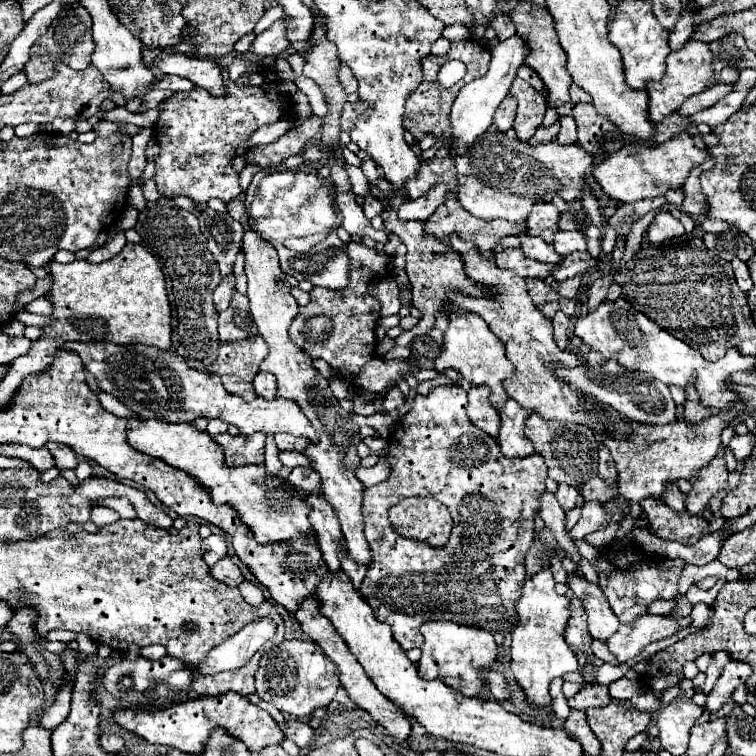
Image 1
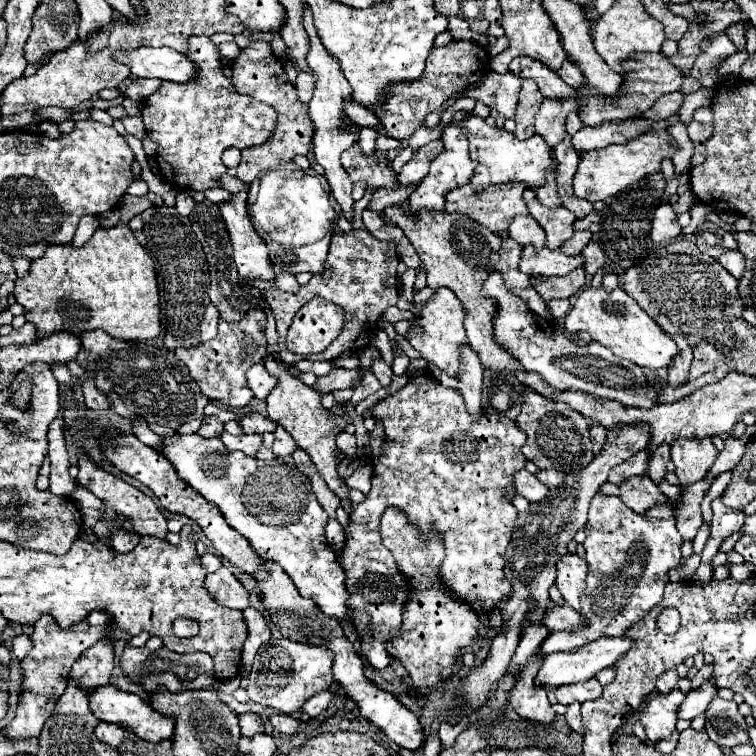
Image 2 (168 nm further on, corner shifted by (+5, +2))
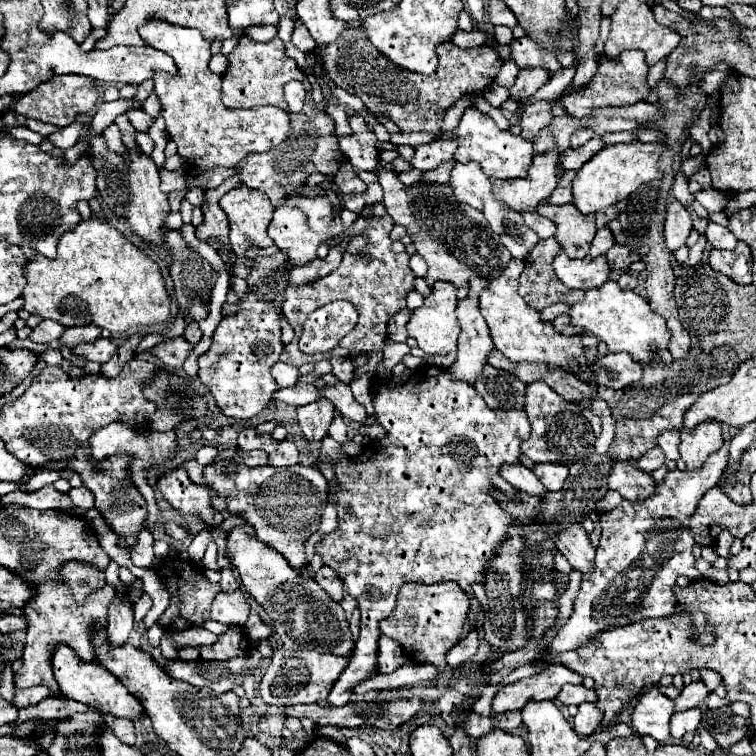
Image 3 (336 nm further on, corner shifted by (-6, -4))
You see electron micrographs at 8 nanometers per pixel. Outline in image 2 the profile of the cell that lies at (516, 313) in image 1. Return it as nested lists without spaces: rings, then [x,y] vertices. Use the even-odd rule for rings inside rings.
[[[390,204],[384,208],[384,216],[392,224],[400,226],[404,230],[404,236],[416,248],[426,270],[426,284],[432,290],[438,290],[442,286],[450,288],[460,300],[466,312],[466,318],[464,318],[466,336],[468,336],[470,346],[476,352],[480,352],[482,366],[490,370],[506,370],[506,372],[522,370],[520,364],[492,340],[492,318],[494,318],[496,306],[492,300],[480,294],[484,280],[488,278],[488,274],[496,268],[500,260],[502,238],[496,232],[484,226],[478,226],[470,216],[460,216],[460,212],[420,210],[416,214],[406,214],[402,204]],[[410,216],[416,216],[416,218],[410,218]]]

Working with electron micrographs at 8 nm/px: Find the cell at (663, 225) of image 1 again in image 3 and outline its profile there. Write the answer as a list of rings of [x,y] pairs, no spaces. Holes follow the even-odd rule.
[[[673,202],[667,208],[667,220],[665,220],[665,246],[675,252],[677,248],[685,246],[687,236],[691,232],[691,216],[689,212],[679,204]]]

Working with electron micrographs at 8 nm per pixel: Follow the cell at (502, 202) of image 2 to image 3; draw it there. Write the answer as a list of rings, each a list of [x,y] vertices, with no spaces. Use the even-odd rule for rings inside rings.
[[[557,152],[537,154],[527,178],[515,178],[507,182],[493,182],[493,196],[515,212],[535,212],[535,206],[549,198],[557,186],[555,178]]]

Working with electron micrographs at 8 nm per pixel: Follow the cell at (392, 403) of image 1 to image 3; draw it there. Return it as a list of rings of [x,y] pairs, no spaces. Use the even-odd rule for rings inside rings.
[[[387,342],[387,346],[383,348],[383,364],[385,364],[385,368],[387,368],[387,372],[391,372],[393,370],[393,366],[395,364],[399,364],[399,360],[405,356],[405,354],[409,354],[409,346],[407,344],[395,344],[395,342]]]

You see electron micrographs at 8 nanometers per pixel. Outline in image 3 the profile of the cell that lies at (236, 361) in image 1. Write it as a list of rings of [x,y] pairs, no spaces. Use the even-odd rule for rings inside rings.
[[[277,252],[275,256],[265,256],[265,258],[255,258],[255,264],[251,266],[251,276],[247,278],[249,292],[247,296],[239,302],[239,310],[235,316],[223,318],[221,324],[217,326],[213,334],[213,344],[211,348],[199,356],[199,372],[197,378],[207,386],[207,390],[213,394],[217,406],[221,412],[229,418],[235,420],[249,420],[255,418],[263,408],[267,408],[273,392],[279,390],[275,386],[275,380],[269,374],[269,368],[279,360],[283,352],[283,342],[281,342],[281,326],[277,322],[277,314],[281,312],[279,306],[283,302],[283,294],[287,288],[287,278],[281,274],[281,268],[287,264],[287,256],[283,252]]]

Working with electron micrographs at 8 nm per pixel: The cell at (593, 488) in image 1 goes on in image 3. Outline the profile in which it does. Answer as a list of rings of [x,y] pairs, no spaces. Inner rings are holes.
[[[659,446],[653,448],[653,450],[649,450],[647,454],[643,454],[641,460],[637,460],[637,468],[643,470],[643,472],[647,472],[647,474],[651,474],[657,468],[661,468],[663,464],[665,464],[665,456],[663,456],[663,450]]]

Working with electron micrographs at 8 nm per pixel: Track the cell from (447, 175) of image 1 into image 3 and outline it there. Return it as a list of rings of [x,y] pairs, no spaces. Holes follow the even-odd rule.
[[[435,140],[435,142],[429,142],[429,144],[417,146],[415,148],[415,158],[411,160],[411,166],[421,170],[421,172],[433,170],[439,164],[453,160],[455,150],[457,150],[455,140]]]

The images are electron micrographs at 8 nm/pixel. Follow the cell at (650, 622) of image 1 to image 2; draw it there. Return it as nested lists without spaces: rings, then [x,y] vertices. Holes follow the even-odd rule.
[[[618,636],[618,638],[600,638],[590,644],[584,644],[582,648],[576,648],[572,652],[554,652],[544,658],[544,664],[538,670],[536,684],[540,686],[564,686],[564,684],[574,684],[574,682],[584,682],[590,680],[596,672],[610,668],[626,650],[632,646],[630,638]],[[586,672],[586,674],[584,674]]]

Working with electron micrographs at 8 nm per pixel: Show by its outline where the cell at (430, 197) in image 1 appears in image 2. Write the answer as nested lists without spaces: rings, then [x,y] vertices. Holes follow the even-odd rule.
[[[450,124],[444,134],[442,134],[442,142],[444,142],[444,150],[432,160],[430,164],[430,172],[426,174],[426,178],[420,182],[420,186],[416,188],[416,192],[410,196],[408,204],[410,204],[410,212],[416,212],[420,208],[430,208],[430,210],[436,210],[436,208],[444,208],[444,202],[446,202],[446,194],[454,188],[460,188],[464,186],[474,168],[476,168],[476,162],[470,160],[468,156],[468,140],[466,140],[466,130],[460,128],[460,124]]]

